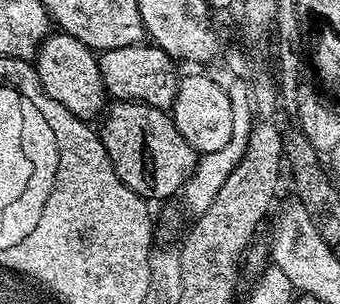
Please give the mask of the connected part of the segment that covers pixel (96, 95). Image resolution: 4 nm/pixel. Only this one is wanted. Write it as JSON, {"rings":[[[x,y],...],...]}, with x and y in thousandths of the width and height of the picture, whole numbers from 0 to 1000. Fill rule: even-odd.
{"rings":[[[162,102],[126,132],[126,151],[97,191],[103,250],[121,260],[126,299],[147,326],[179,339],[215,378],[259,405],[276,401],[306,368],[321,322],[303,286],[282,164],[238,141],[215,115]]]}

